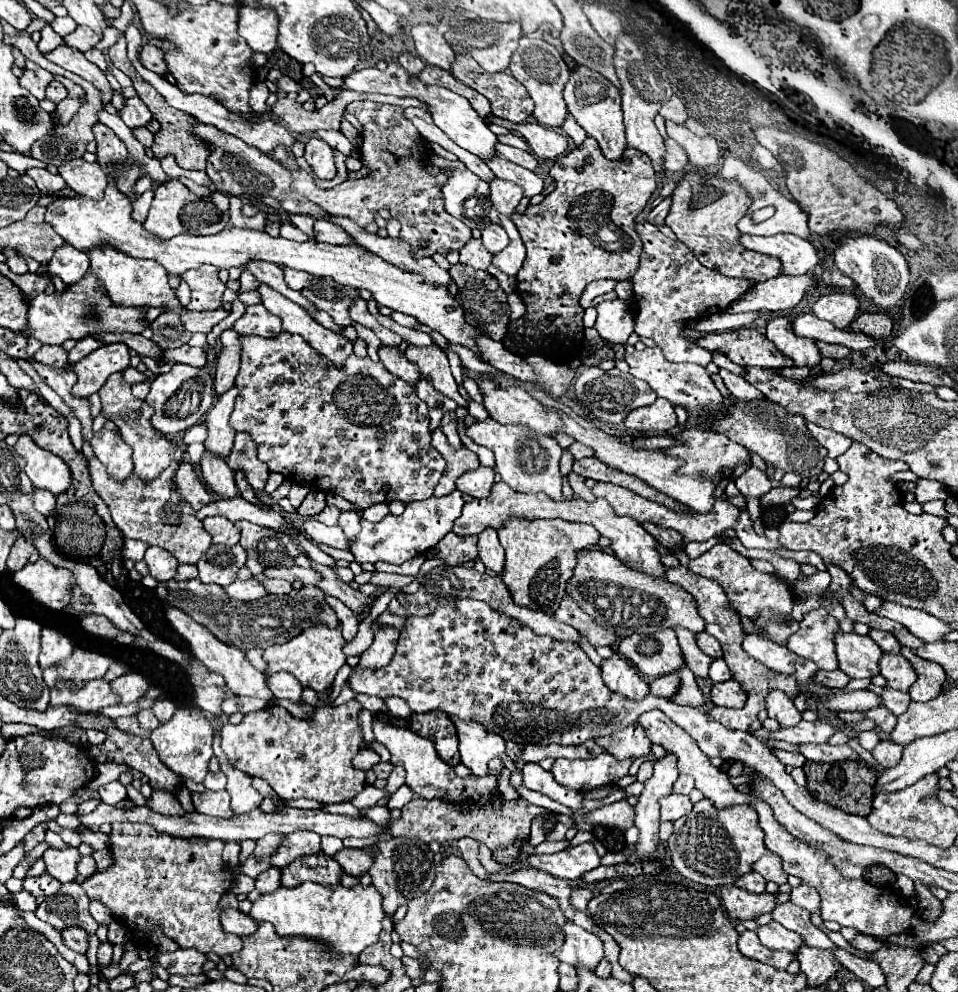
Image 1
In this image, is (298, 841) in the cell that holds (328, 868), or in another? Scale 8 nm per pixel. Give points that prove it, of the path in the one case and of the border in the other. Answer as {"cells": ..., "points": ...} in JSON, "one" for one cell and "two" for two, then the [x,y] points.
{"cells":"two","points":[[281,869],[299,858],[304,858],[311,854],[320,855],[322,853]]}

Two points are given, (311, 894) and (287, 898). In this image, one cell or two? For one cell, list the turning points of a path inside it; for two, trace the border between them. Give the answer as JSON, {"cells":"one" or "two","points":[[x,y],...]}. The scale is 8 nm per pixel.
{"cells":"one","points":[[299,895]]}

